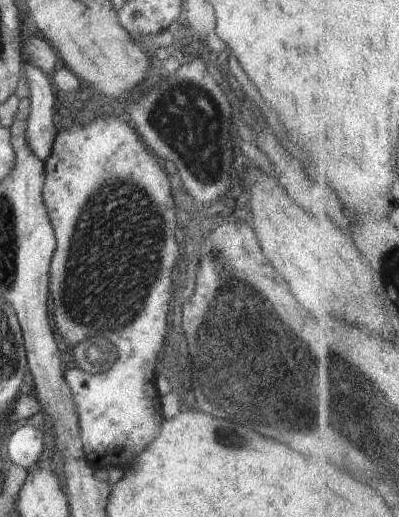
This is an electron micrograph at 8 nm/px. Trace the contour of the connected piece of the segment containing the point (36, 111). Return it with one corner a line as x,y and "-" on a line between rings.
24,60
23,73
29,85
28,98
31,102
25,141
33,155
44,162
51,155
58,132
53,123
53,103
56,97
53,97
49,77
28,60

